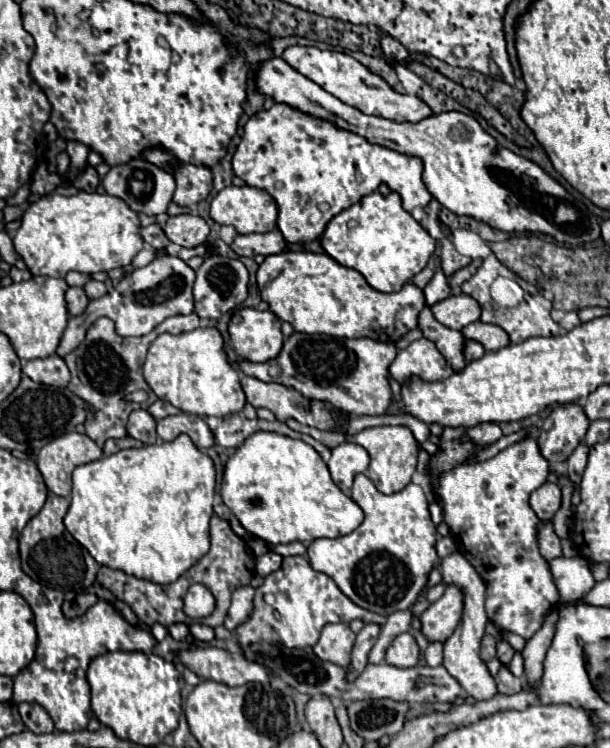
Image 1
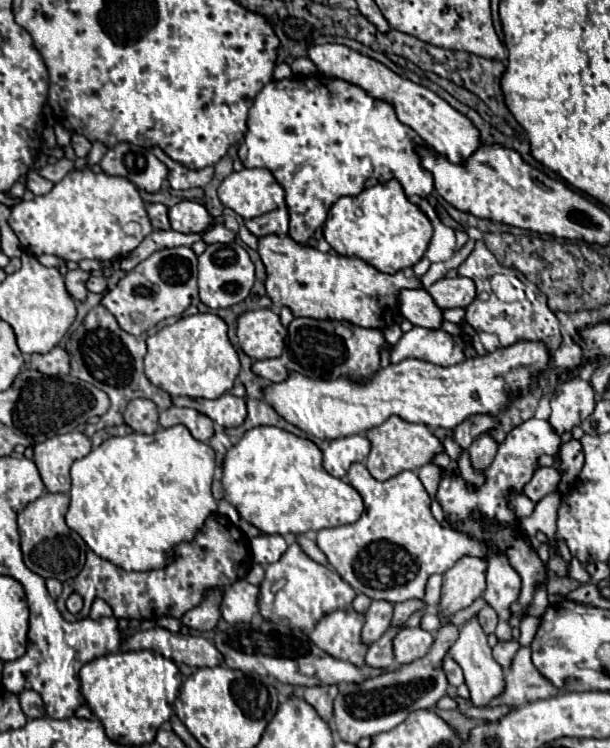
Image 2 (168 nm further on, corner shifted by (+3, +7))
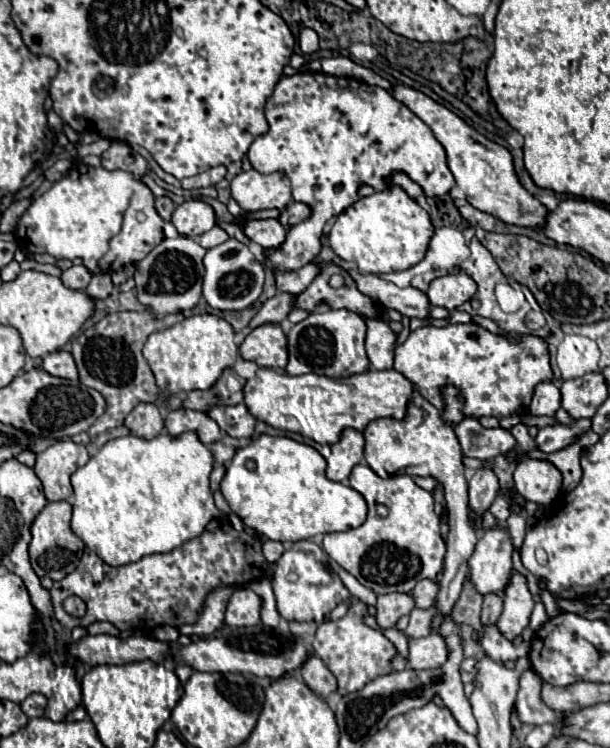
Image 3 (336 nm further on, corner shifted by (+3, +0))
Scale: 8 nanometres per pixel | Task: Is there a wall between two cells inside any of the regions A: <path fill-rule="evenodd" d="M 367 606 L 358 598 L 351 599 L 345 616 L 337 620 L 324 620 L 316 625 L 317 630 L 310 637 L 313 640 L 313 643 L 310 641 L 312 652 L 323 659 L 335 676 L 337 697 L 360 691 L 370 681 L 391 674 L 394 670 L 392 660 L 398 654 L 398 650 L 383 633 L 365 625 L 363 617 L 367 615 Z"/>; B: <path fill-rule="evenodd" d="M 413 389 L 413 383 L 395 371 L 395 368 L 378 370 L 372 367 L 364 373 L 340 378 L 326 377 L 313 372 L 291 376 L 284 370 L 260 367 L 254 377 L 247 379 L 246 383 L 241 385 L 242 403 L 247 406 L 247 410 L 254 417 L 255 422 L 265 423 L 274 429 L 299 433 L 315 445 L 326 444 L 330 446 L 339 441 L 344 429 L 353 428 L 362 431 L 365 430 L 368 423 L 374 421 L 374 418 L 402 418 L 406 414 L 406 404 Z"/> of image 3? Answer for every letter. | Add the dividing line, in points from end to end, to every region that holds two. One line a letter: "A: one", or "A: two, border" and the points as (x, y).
A: one
B: one

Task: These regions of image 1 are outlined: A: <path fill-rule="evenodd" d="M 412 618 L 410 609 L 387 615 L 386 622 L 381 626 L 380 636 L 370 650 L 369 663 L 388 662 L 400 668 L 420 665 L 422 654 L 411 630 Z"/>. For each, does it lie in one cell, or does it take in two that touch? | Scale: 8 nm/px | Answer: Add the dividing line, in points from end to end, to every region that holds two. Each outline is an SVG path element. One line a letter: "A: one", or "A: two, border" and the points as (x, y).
A: two, border (411, 631), (401, 632), (387, 646), (384, 656), (385, 661)

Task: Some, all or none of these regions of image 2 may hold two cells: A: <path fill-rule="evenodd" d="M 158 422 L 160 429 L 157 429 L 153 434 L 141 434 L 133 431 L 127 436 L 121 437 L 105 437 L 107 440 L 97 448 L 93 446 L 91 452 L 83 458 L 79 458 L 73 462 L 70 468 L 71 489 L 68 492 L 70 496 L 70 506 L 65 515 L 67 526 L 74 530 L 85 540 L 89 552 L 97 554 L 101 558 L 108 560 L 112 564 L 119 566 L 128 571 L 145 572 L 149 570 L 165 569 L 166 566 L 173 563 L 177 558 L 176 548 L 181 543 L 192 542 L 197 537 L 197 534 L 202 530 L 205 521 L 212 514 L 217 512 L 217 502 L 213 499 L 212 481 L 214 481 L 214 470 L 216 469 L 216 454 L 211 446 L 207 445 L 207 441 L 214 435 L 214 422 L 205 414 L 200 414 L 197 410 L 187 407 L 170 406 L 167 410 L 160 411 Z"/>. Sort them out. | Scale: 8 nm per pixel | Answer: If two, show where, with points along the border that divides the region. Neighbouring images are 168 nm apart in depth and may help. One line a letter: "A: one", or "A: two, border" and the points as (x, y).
A: two, border (160, 427), (169, 427), (180, 423), (196, 439), (206, 443)

